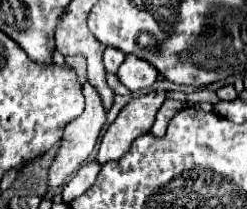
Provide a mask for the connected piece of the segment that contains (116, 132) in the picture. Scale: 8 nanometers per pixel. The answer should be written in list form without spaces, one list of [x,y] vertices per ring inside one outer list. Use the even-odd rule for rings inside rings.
[[[151,91],[147,95],[141,95],[137,99],[131,99],[115,119],[115,123],[107,129],[107,133],[101,139],[97,159],[101,165],[113,159],[119,159],[129,151],[129,143],[137,139],[143,133],[149,133],[153,127],[155,115],[159,107],[165,101],[167,91]]]

